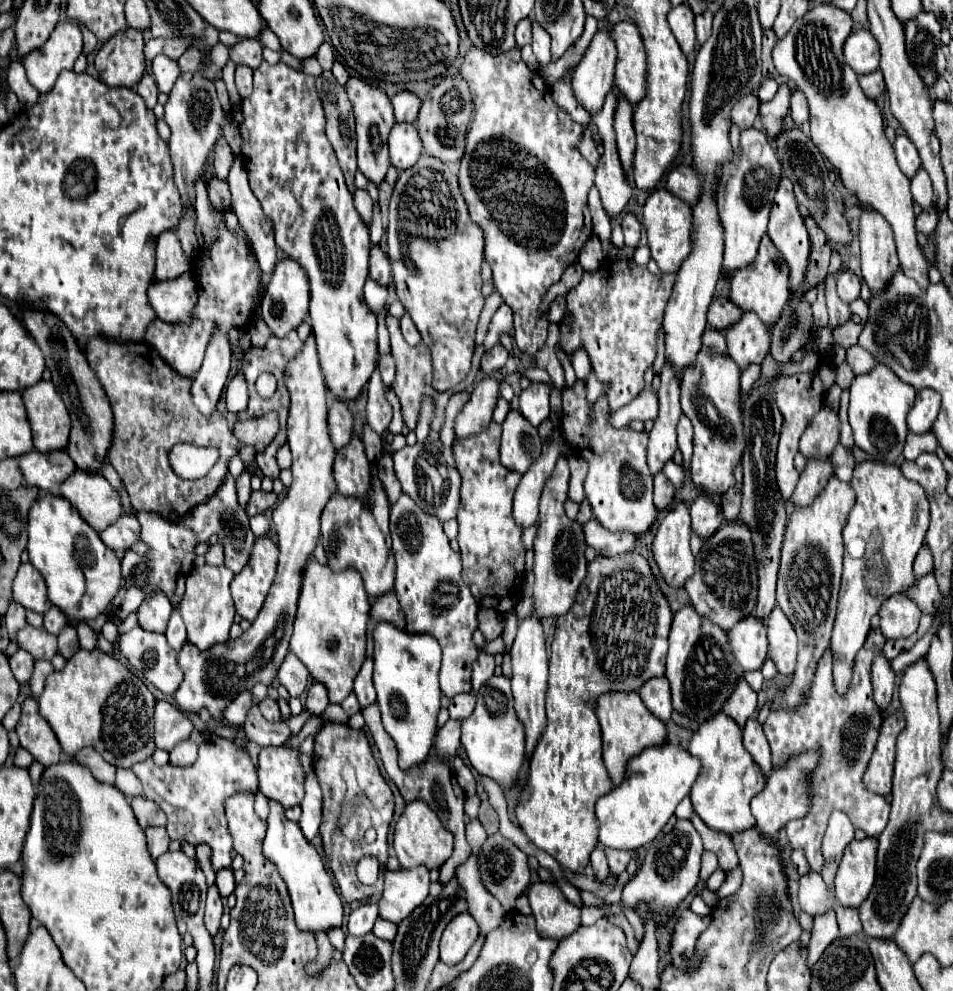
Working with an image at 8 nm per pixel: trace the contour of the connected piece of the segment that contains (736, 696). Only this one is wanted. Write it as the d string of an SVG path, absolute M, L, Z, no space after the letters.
M741 677L733 695L725 703L723 711L739 725L745 727L745 721L755 713L757 707L757 693L747 685L747 681Z

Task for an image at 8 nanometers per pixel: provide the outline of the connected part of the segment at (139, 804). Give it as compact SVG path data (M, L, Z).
M145 797L133 799L133 811L135 811L135 817L143 829L147 829L151 825L165 825L167 823L167 817L161 811L161 807L157 807L157 803L153 803Z

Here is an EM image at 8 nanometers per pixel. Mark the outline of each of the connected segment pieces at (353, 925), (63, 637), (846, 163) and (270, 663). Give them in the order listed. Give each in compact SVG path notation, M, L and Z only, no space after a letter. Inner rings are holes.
M371 901L367 905L361 905L357 907L355 911L351 911L349 915L349 921L347 921L347 929L349 929L349 935L355 935L355 937L363 937L367 933L373 931L373 925L379 917L379 911L377 911L377 901Z
M67 625L67 627L57 635L57 653L63 655L65 659L69 659L77 649L79 649L77 631L75 631L73 625Z
M833 5L813 7L807 15L799 17L791 31L775 45L775 69L787 75L805 93L811 111L811 141L831 167L837 167L841 183L857 203L885 217L893 231L901 271L925 287L929 273L917 243L913 197L909 191L911 181L901 173L895 161L893 145L883 133L883 115L877 103L861 91L857 73L843 59L843 43L851 31L853 21L847 11Z
M307 337L303 349L287 363L283 383L291 395L289 409L289 445L293 451L293 483L287 489L287 497L273 509L273 525L279 537L279 563L273 587L251 627L235 641L215 645L207 651L185 643L179 653L179 665L185 671L185 679L175 693L175 701L183 711L199 713L201 707L211 711L213 721L219 721L223 709L233 701L239 691L251 689L257 681L271 681L277 677L277 669L289 651L289 639L293 633L293 619L297 613L297 595L301 593L301 571L313 557L313 549L319 541L319 517L337 483L333 479L333 459L337 455L327 427L327 391L319 361L315 355L315 339Z

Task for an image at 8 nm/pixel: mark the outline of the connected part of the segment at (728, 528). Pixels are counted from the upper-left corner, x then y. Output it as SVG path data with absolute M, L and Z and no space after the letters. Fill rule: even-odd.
M723 523L713 537L705 539L695 565L695 577L687 581L687 593L701 617L707 617L727 633L735 623L745 619L745 615L753 613L757 603L757 563L753 557L751 531L745 525Z

